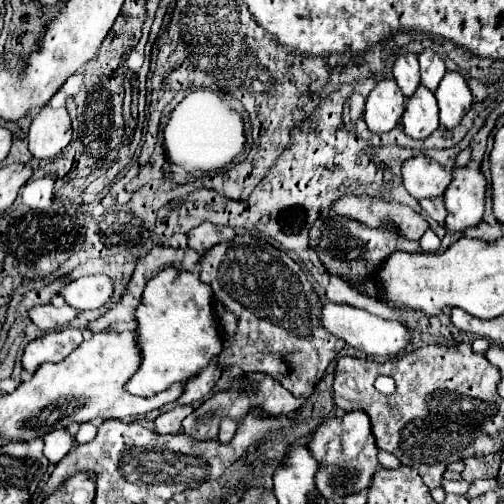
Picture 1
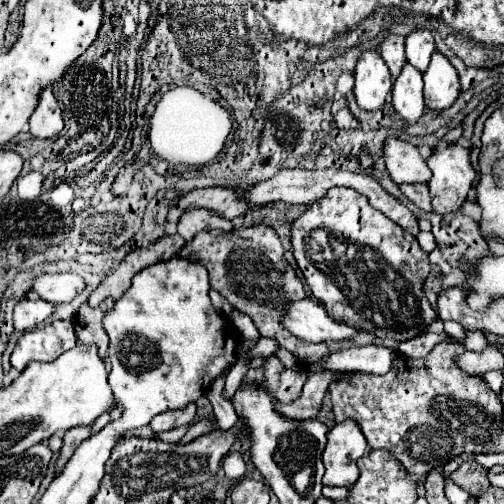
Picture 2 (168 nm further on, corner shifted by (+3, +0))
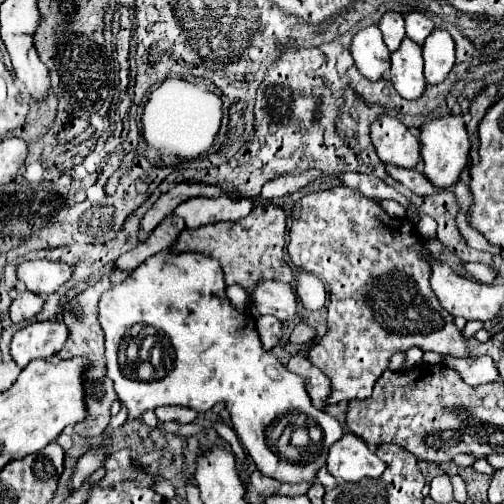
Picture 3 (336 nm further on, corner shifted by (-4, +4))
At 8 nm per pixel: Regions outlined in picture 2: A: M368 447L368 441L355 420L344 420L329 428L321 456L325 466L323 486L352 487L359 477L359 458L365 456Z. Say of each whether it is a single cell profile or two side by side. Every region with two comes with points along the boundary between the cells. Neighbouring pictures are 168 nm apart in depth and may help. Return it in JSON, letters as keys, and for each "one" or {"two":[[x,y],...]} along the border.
{"A":"one"}

